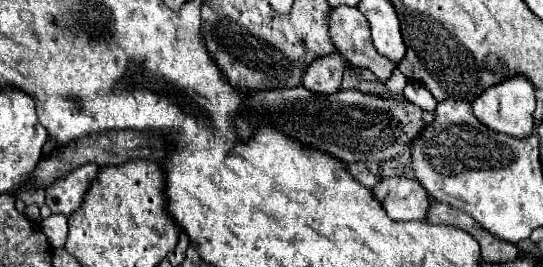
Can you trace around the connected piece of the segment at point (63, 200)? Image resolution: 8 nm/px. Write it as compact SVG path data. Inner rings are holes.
M84 163L60 181L54 181L46 189L46 205L52 209L52 213L70 217L74 211L78 211L84 203L88 185L92 185L98 171L100 167L96 163Z

